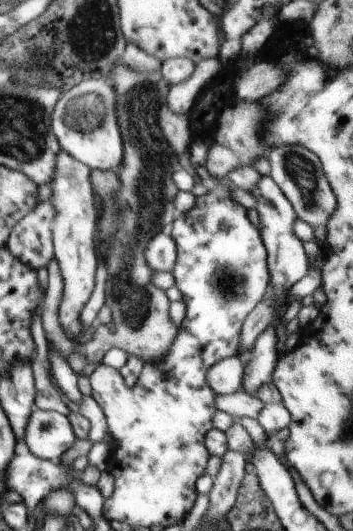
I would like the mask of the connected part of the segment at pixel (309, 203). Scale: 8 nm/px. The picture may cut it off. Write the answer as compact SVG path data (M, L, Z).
M278 145L269 149L266 157L271 166L270 176L291 202L296 217L306 221L314 229L319 225L326 225L329 215L336 209L337 202L317 155L302 145Z

